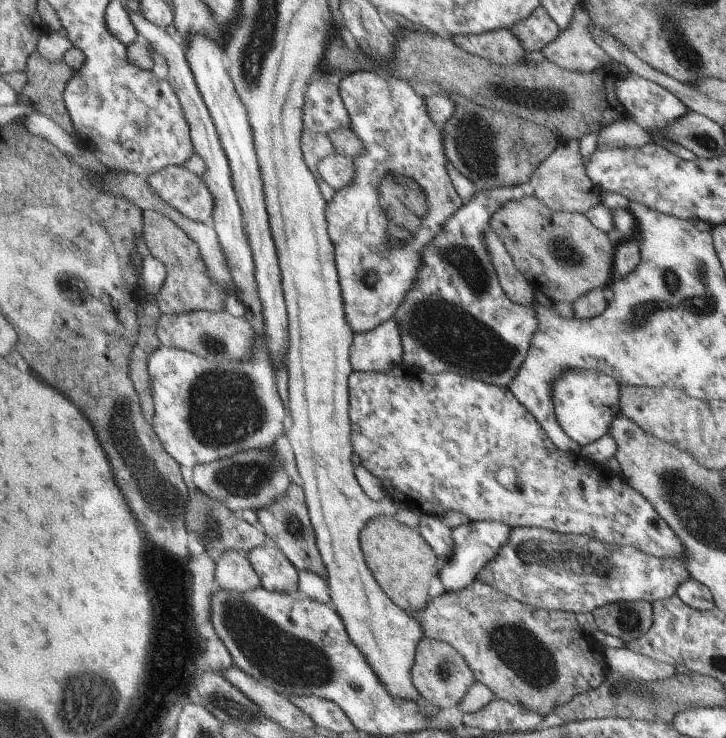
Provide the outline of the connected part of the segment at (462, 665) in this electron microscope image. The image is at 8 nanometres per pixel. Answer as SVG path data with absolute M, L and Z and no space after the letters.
M426 637L419 643L411 678L424 701L440 710L458 707L470 686L476 682L470 664L455 647L447 642Z

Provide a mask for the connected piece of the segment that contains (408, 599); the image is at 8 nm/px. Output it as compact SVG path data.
M378 515L362 531L361 541L367 566L392 602L408 614L424 610L428 605L430 582L440 570L440 559L420 530L398 522L391 515Z

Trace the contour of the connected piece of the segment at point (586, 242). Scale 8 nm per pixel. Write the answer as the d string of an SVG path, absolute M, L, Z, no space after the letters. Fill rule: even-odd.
M524 196L508 200L491 219L492 232L502 240L516 269L533 291L544 293L554 303L574 303L586 290L606 289L614 246L586 216L567 211L551 211L542 199Z

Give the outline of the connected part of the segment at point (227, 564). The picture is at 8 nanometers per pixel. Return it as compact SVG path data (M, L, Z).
M236 550L218 557L216 578L226 592L250 592L263 586L262 578L248 554Z

